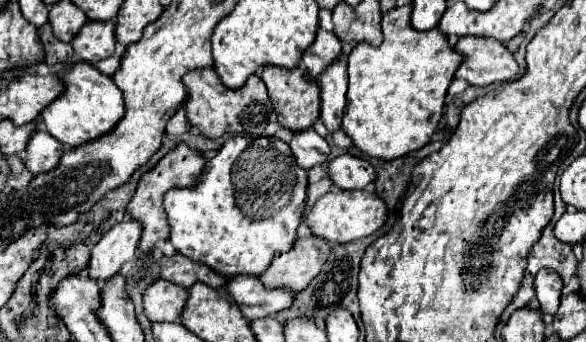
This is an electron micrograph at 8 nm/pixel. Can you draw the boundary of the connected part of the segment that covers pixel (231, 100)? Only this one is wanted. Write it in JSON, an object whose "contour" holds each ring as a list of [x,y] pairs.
{"contour":[[[213,67],[189,71],[183,77],[183,81],[189,89],[189,97],[185,101],[187,119],[205,137],[217,139],[217,137],[227,135],[225,133],[225,117],[231,119],[231,135],[245,135],[245,137],[261,137],[263,135],[263,129],[267,127],[267,123],[273,115],[273,103],[267,95],[265,83],[257,75],[251,75],[249,81],[241,89],[227,89],[221,83],[221,79]]]}

